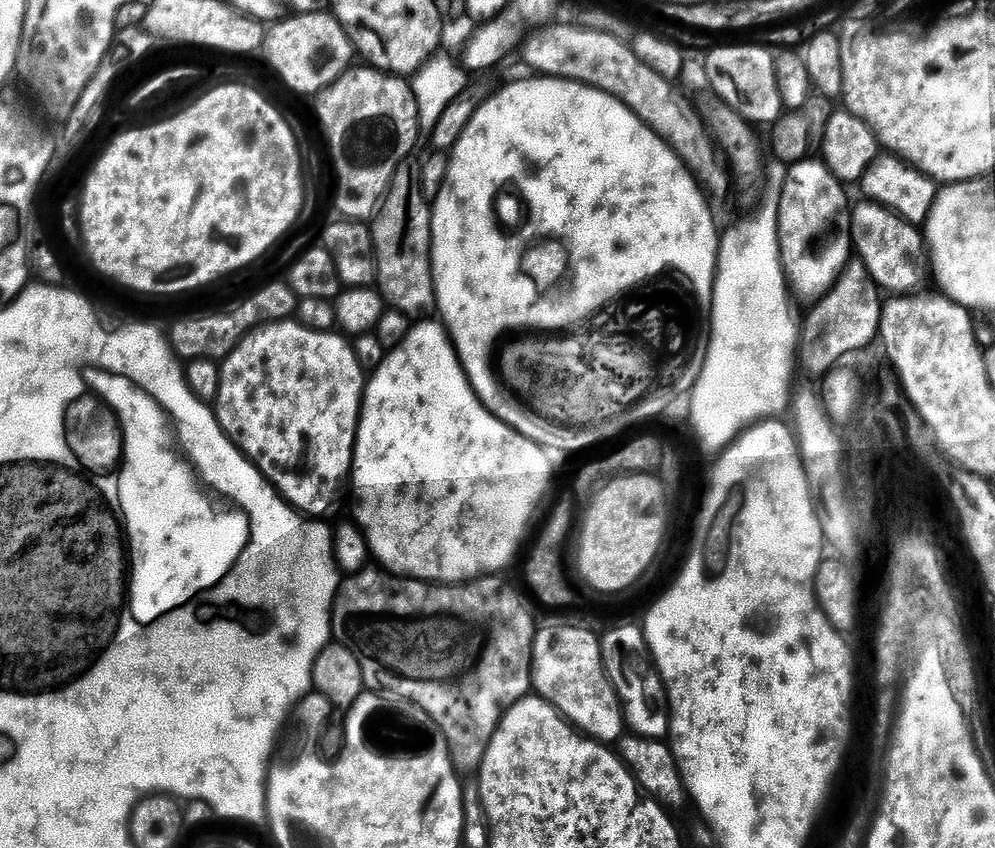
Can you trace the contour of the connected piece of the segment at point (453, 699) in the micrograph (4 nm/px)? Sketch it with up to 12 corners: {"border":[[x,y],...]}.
{"border":[[369,566],[332,634],[417,704],[452,764],[533,691],[538,623],[489,574]]}

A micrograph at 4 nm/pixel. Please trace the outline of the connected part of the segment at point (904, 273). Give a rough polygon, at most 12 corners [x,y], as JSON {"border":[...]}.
{"border":[[880,204],[851,209],[852,247],[885,293],[930,280],[926,236]]}

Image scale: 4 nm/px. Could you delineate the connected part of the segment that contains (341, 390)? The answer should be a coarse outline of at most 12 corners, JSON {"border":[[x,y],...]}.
{"border":[[287,319],[219,369],[221,430],[324,518],[356,456],[366,372]]}

